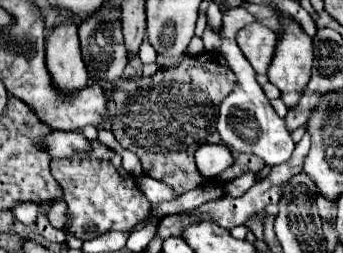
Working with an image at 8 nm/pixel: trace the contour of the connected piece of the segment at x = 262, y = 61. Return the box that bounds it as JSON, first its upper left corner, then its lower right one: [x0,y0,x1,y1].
[235,22,281,74]

